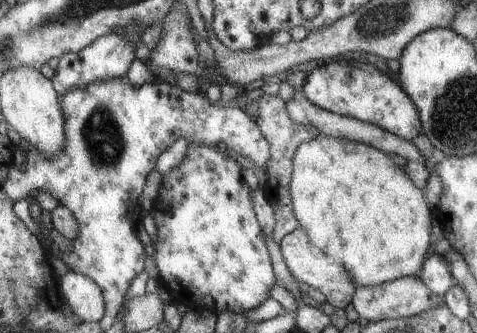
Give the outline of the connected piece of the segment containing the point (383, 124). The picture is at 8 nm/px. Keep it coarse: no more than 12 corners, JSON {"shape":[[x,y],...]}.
{"shape":[[369,63],[317,64],[301,89],[320,109],[399,138],[412,99]]}

